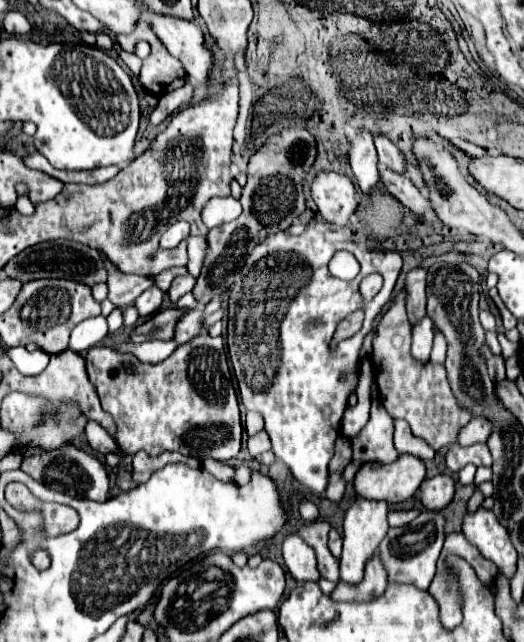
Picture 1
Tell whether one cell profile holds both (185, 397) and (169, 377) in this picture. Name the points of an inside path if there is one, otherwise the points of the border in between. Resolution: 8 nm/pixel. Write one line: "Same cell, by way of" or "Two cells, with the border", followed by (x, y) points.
Same cell, by way of (176, 386)

